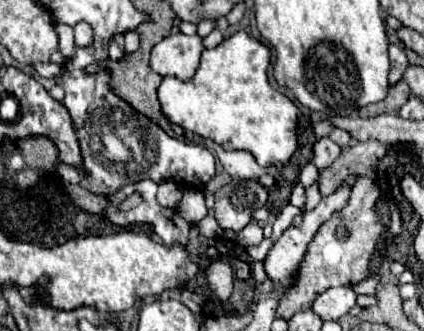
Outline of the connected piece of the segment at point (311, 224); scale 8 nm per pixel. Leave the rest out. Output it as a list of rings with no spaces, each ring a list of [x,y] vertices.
[[[340,186],[334,194],[322,198],[320,204],[318,204],[312,212],[306,212],[306,214],[304,214],[304,220],[302,220],[300,226],[290,226],[290,228],[280,236],[280,240],[272,246],[272,250],[268,252],[268,256],[266,256],[266,260],[264,260],[264,268],[266,268],[267,276],[270,276],[270,278],[276,280],[276,282],[280,282],[284,288],[292,286],[294,272],[296,272],[296,268],[298,268],[300,258],[304,257],[304,252],[306,252],[306,248],[308,248],[308,242],[314,238],[316,230],[318,230],[318,228],[320,228],[320,226],[322,226],[322,224],[324,224],[334,212],[342,210],[342,208],[348,204],[350,190],[352,190],[350,186]]]

